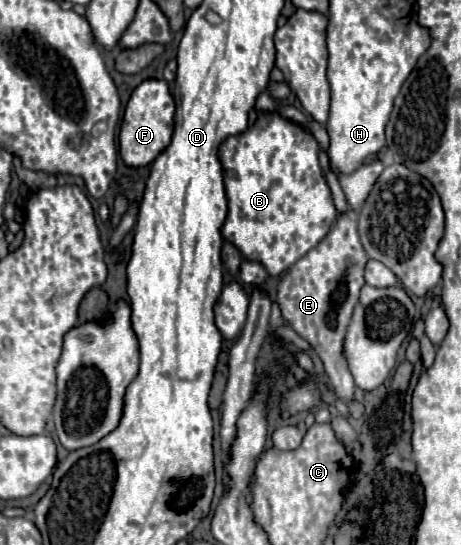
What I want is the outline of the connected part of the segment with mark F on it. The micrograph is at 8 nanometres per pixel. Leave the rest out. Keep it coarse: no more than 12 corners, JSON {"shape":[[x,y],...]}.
{"shape":[[145,80],[125,106],[119,154],[143,168],[169,146],[175,102]]}

